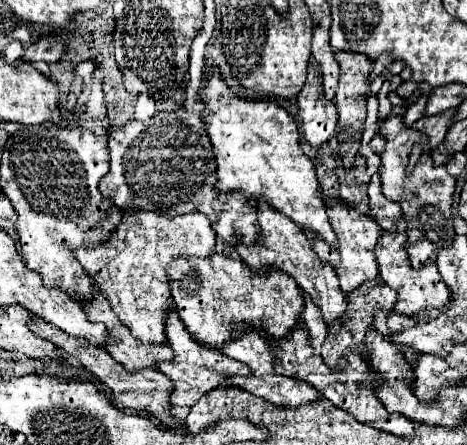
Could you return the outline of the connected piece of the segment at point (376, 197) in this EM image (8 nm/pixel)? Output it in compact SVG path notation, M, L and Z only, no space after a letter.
M375 174L369 182L369 210L371 210L371 216L375 218L375 222L383 230L395 232L395 226L401 220L401 206L383 196L379 174Z

